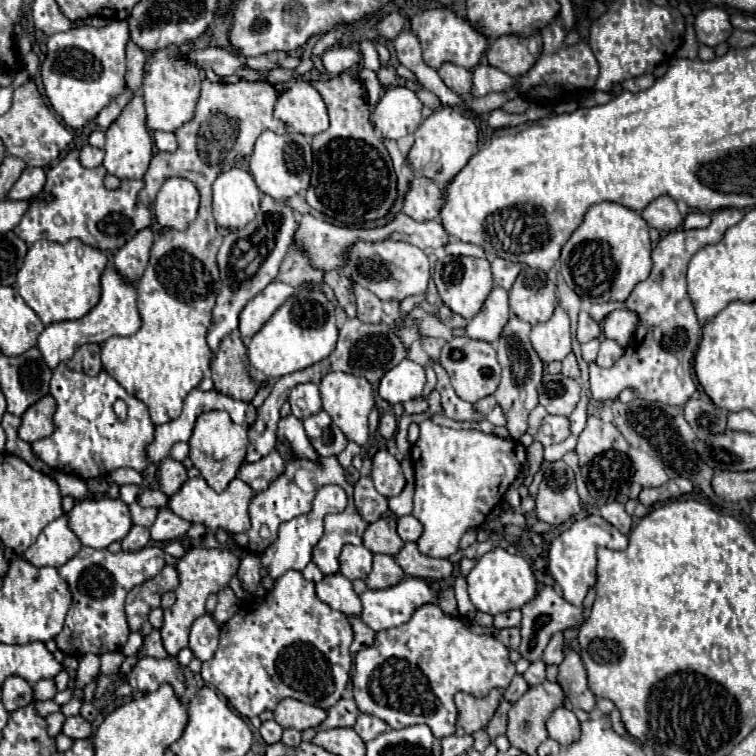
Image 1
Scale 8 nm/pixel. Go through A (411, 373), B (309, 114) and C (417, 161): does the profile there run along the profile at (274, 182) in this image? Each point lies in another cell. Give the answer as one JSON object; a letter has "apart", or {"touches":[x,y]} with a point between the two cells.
{"A":"apart","B":{"touches":[299,133]},"C":"apart"}

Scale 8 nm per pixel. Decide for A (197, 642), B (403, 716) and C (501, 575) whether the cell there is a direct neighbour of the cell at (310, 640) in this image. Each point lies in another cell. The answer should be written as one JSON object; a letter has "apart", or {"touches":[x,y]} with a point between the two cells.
{"A":{"touches":[217,645]},"B":{"touches":[352,668]},"C":"apart"}

